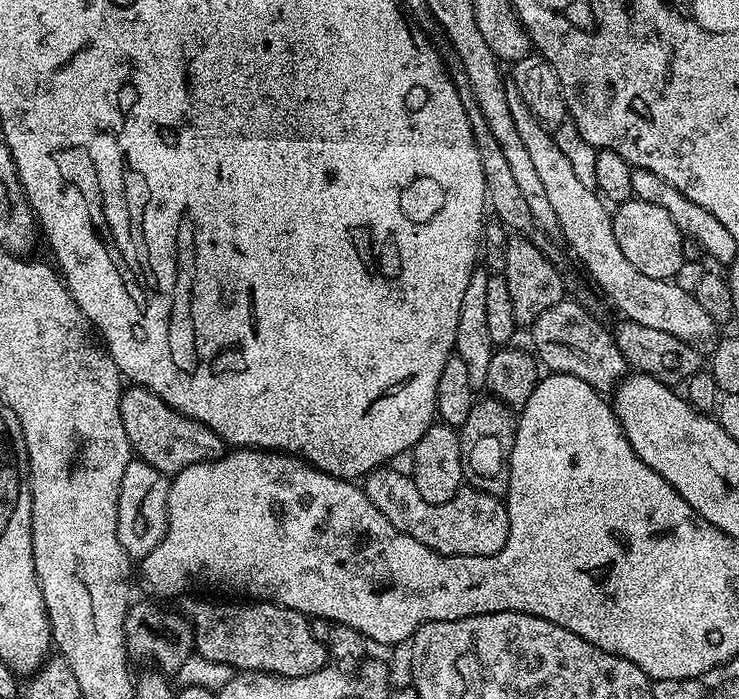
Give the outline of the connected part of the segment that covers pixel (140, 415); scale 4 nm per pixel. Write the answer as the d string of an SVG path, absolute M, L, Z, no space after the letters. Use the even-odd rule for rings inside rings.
M139 386L125 387L120 394L120 413L122 414L122 427L126 430L126 438L130 442L133 453L150 466L154 466L154 470L159 472L175 474L195 464L214 462L226 454L224 439L218 434L214 434L214 430L210 430L210 426L206 426L189 416L184 416L166 402L162 402L162 398L158 398L158 394L145 388Z

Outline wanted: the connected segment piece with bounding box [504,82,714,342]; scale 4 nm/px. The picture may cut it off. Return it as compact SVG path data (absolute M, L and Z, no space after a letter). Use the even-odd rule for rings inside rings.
M505 83L506 106L510 106L510 114L514 118L514 126L522 137L526 150L530 150L530 162L542 178L542 186L546 189L546 198L554 209L559 235L564 235L568 243L567 251L580 259L582 267L588 271L589 276L596 282L595 287L605 297L616 303L616 308L625 320L633 320L642 326L651 326L654 330L666 330L666 334L674 334L680 340L700 342L703 336L708 336L714 328L714 321L702 306L698 306L695 295L682 286L670 280L659 280L642 274L630 262L626 262L626 254L618 247L612 229L612 212L609 205L598 195L595 188L581 183L569 159L562 154L555 141L553 133L540 123L526 106L522 94L518 94L516 85Z

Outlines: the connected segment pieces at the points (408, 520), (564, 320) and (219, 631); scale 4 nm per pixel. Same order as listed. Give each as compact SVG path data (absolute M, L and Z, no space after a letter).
M389 466L376 468L363 477L362 487L364 493L378 506L378 510L385 518L394 525L402 534L410 534L422 546L434 550L443 556L492 556L502 546L506 546L508 537L508 509L505 501L499 496L491 496L485 492L478 492L471 486L461 487L460 492L450 502L441 504L428 504L422 494L418 494L418 486L414 486L411 476L398 474L398 472Z
M565 298L550 306L550 310L538 314L530 332L536 343L535 355L545 369L548 367L549 373L561 372L582 378L582 382L589 384L595 392L608 394L624 379L629 366L622 358L622 350L618 350L613 333L609 329L607 332L596 319L575 299Z
M200 600L194 601L186 611L186 619L192 626L195 651L214 662L229 664L234 670L245 670L250 674L260 671L283 678L314 674L314 670L329 663L330 657L325 644L318 642L318 638L314 638L314 634L307 630L296 632L297 612L271 602L248 603L252 604L203 604Z

